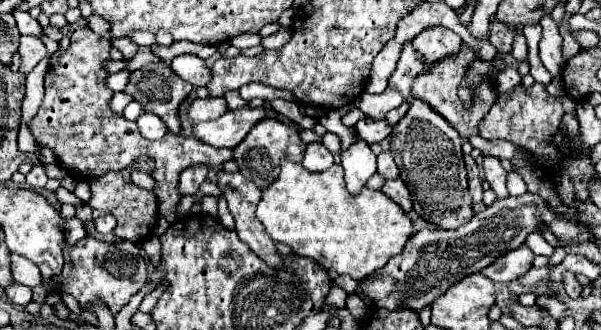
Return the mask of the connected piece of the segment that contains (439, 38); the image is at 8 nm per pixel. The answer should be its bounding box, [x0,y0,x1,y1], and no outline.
[411,26,461,70]

